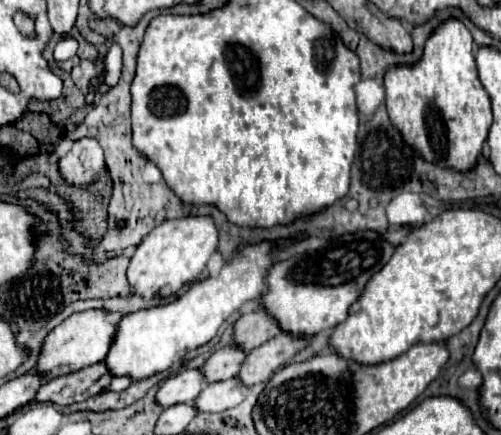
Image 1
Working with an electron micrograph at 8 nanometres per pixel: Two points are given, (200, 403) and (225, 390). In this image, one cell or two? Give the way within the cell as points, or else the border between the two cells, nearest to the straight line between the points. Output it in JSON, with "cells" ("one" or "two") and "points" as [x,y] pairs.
{"cells":"one","points":[[214,399]]}

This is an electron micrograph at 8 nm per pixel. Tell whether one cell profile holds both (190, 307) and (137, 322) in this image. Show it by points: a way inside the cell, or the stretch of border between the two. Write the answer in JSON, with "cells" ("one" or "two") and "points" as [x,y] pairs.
{"cells":"one","points":[[164,314]]}

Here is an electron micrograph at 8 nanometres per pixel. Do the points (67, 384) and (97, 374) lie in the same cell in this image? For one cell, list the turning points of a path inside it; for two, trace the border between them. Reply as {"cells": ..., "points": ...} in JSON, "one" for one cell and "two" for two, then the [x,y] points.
{"cells":"one","points":[[86,383]]}

